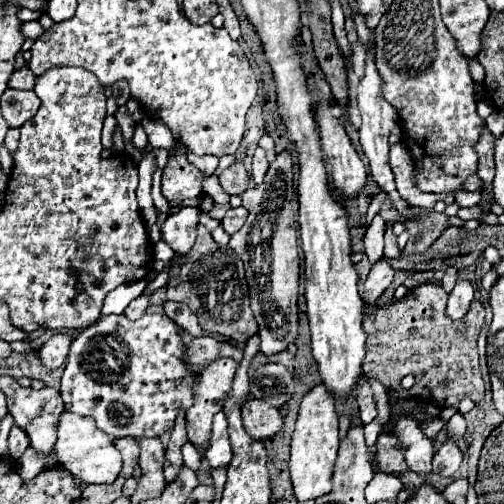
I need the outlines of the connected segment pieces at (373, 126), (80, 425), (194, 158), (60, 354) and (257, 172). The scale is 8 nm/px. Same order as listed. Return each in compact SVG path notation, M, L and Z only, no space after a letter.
M373 50L369 52L367 56L367 66L365 66L365 76L363 80L359 82L359 88L357 88L357 102L359 102L359 110L361 110L361 118L363 118L363 124L361 124L361 130L359 130L359 136L361 136L361 148L365 152L365 156L369 158L369 168L371 168L371 176L373 180L377 182L377 186L389 194L389 198L393 200L393 208L405 216L407 220L417 220L419 216L413 212L413 208L399 196L399 192L395 190L395 180L393 180L393 172L391 172L391 166L389 166L389 132L399 124L399 118L397 118L397 112L393 106L389 106L389 102L383 100L381 96L381 76L375 68L375 60L373 60Z
M63 412L59 426L59 438L55 442L55 454L59 464L71 472L83 484L109 484L115 482L121 472L121 454L115 448L115 440L109 438L105 432L97 430L93 418L83 418L77 414Z
M190 151L187 153L187 159L194 164L205 176L213 175L218 164L219 158L213 155L199 157Z
M55 334L53 338L49 338L49 340L43 344L43 348L39 350L39 358L41 358L43 366L47 366L47 368L51 368L51 370L59 368L59 366L65 362L67 354L69 354L71 340L73 340L73 338L71 338L69 334Z
M257 148L255 156L253 156L253 170L251 170L251 178L253 178L255 184L263 182L265 174L267 174L267 168L269 168L269 160L265 156L265 150Z

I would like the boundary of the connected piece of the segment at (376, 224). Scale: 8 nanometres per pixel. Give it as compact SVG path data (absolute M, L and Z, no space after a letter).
M375 216L365 234L365 254L371 264L383 258L383 234L385 234L385 222L381 216Z

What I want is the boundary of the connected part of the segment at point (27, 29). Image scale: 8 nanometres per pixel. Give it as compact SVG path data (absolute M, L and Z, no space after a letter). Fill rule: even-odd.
M25 22L21 26L21 30L23 30L25 38L31 38L31 40L37 40L45 32L45 28L41 26L41 22Z

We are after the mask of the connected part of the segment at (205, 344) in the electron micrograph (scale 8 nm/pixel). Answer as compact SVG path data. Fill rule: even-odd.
M203 336L203 338L195 338L191 342L191 346L187 346L185 360L193 368L197 368L197 366L203 368L203 366L207 366L207 362L213 362L223 356L233 358L235 362L241 362L241 348L227 344L227 342L219 342L211 336Z

